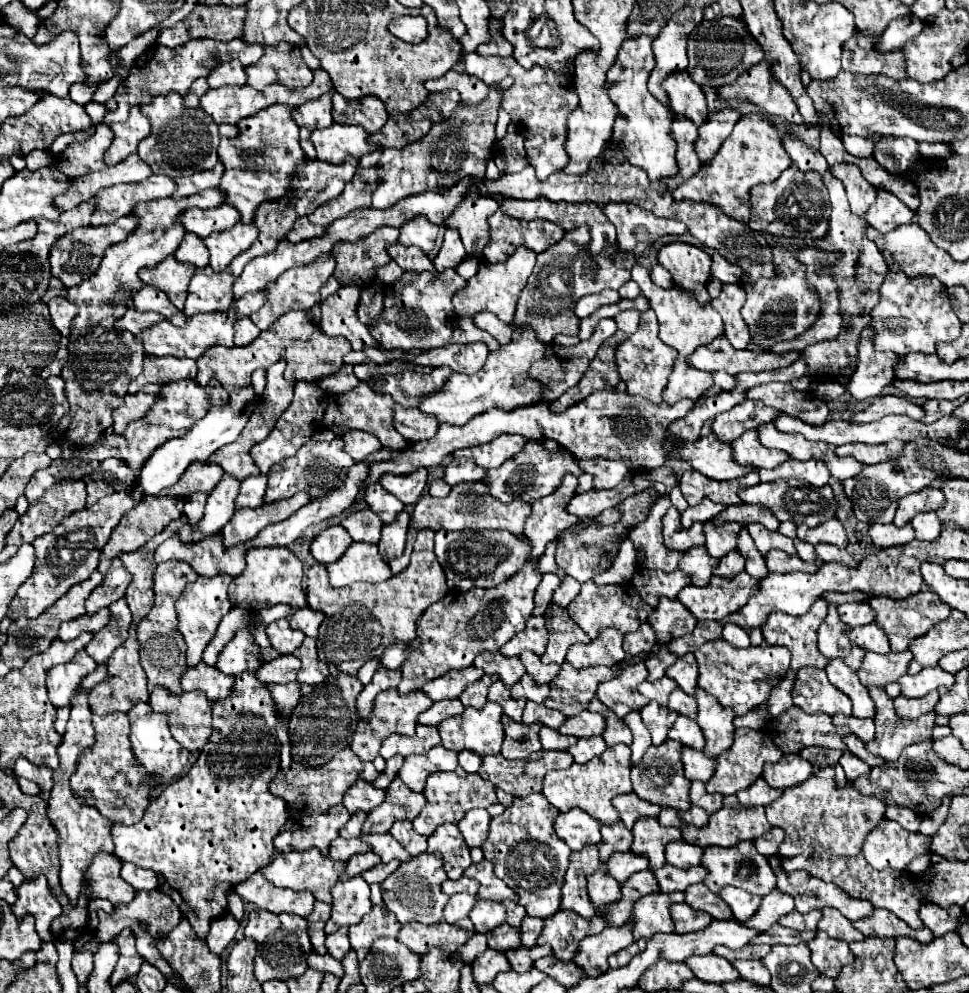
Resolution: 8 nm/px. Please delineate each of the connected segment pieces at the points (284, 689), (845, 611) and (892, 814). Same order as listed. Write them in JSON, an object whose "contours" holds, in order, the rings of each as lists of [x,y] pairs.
{"contours":[[[[288,683],[288,685],[268,685],[268,691],[272,693],[274,701],[276,701],[276,711],[278,715],[286,715],[284,723],[288,723],[290,711],[298,705],[302,693],[300,693],[300,683]]],[[[846,603],[838,607],[838,613],[848,627],[868,625],[874,621],[874,609],[868,603]]],[[[888,807],[886,817],[900,823],[906,831],[918,831],[918,825],[922,821],[922,815],[914,815],[914,811],[908,811],[904,807]]]]}

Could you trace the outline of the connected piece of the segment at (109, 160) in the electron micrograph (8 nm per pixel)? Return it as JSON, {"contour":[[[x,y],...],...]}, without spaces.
{"contour":[[[132,107],[130,117],[124,123],[112,123],[110,129],[114,133],[114,141],[108,147],[104,159],[106,159],[106,165],[116,165],[128,155],[136,153],[138,143],[146,135],[150,135],[150,121],[140,113],[138,107]]]}

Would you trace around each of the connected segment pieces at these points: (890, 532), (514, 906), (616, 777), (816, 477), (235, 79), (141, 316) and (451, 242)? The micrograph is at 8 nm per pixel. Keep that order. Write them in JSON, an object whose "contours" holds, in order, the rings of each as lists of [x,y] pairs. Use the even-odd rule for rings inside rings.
{"contours":[[[[894,523],[872,525],[870,527],[870,537],[872,537],[872,543],[876,547],[884,549],[884,547],[894,547],[894,545],[910,543],[914,539],[914,529],[912,529],[910,523],[906,523],[904,527],[896,527]]],[[[506,901],[504,907],[506,907],[506,921],[510,925],[514,925],[514,927],[520,927],[522,919],[526,917],[526,911],[518,903],[514,903],[514,901]]],[[[616,745],[608,747],[600,757],[578,765],[572,763],[572,767],[562,769],[562,771],[550,771],[544,777],[544,787],[542,793],[546,799],[558,809],[558,811],[570,811],[574,807],[580,807],[600,823],[616,823],[618,811],[612,807],[612,797],[622,795],[622,793],[632,793],[632,781],[630,781],[630,747],[628,745]]],[[[788,459],[786,463],[780,463],[774,469],[758,469],[760,481],[776,481],[776,479],[806,479],[814,487],[822,487],[830,479],[830,471],[822,461],[794,461]]],[[[238,59],[226,61],[218,67],[214,67],[214,71],[210,71],[210,75],[206,77],[210,87],[224,87],[224,85],[244,85],[246,83],[246,73],[244,73],[244,65],[238,63]]],[[[132,307],[124,313],[122,319],[116,319],[116,327],[118,329],[126,329],[130,331],[132,335],[138,335],[142,329],[150,327],[152,323],[158,323],[162,321],[162,315],[154,315],[154,313],[140,313],[140,311],[134,311]]],[[[446,229],[442,249],[440,249],[440,253],[436,255],[436,259],[434,259],[436,271],[440,273],[440,271],[444,271],[444,269],[448,269],[448,267],[454,269],[464,257],[466,257],[466,251],[464,251],[464,245],[462,245],[462,241],[460,241],[458,231]]]]}

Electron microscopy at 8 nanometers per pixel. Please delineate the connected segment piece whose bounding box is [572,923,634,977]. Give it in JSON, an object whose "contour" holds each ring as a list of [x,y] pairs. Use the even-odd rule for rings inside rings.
{"contour":[[[624,923],[622,927],[606,927],[602,933],[586,937],[580,941],[580,949],[574,955],[574,965],[578,965],[588,977],[598,977],[608,971],[608,955],[626,949],[632,943],[632,927]]]}

